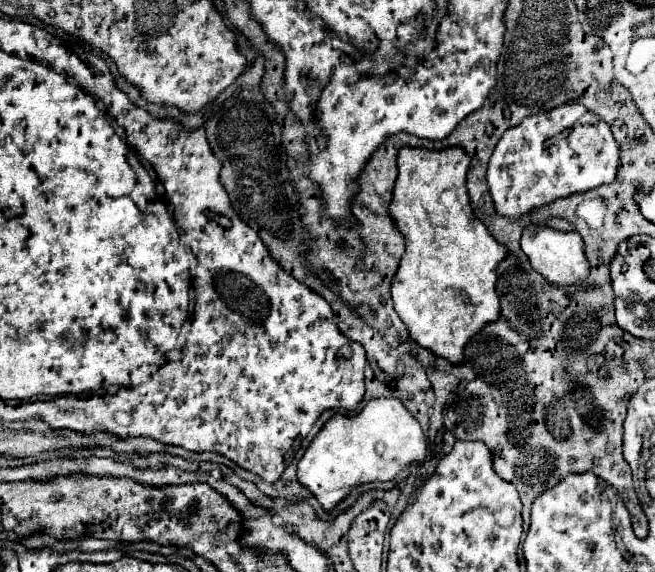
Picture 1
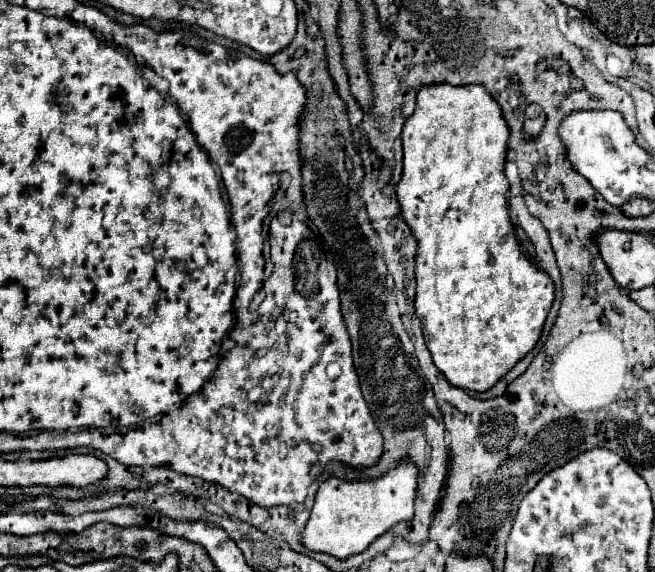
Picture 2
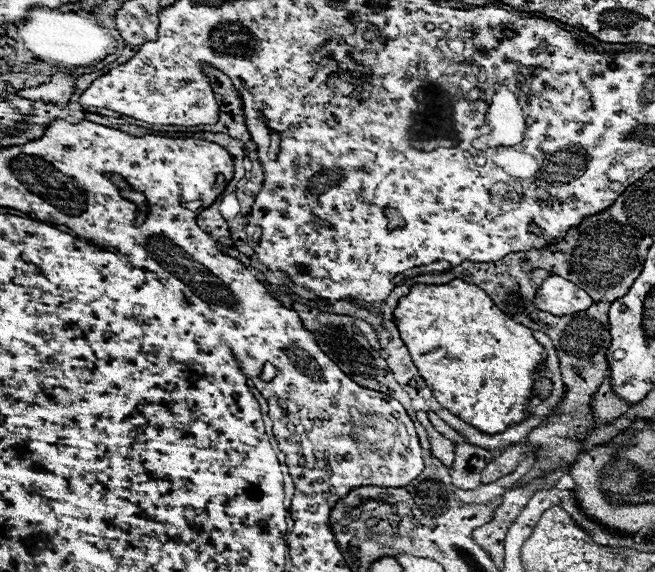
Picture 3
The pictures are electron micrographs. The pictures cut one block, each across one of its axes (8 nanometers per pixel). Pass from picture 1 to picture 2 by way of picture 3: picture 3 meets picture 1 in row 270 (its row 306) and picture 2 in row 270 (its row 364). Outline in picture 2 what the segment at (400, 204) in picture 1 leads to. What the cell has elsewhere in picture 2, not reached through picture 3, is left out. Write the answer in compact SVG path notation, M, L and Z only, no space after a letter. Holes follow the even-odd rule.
M430 84L424 86L418 92L418 104L410 120L406 120L406 126L402 130L402 142L404 142L404 174L398 184L398 200L402 206L402 216L406 224L412 228L412 234L418 240L418 256L416 256L416 314L422 318L422 332L428 344L428 350L432 350L432 360L436 368L448 378L448 382L456 388L470 390L470 392L486 392L490 390L506 372L514 368L516 362L520 362L540 340L546 316L554 302L554 282L550 282L550 276L536 268L532 262L526 260L522 254L514 224L510 222L508 214L508 180L504 176L504 164L506 164L506 146L510 138L510 128L506 120L502 118L502 110L496 104L496 100L486 92L484 86L470 84L470 86L452 86L452 84Z

